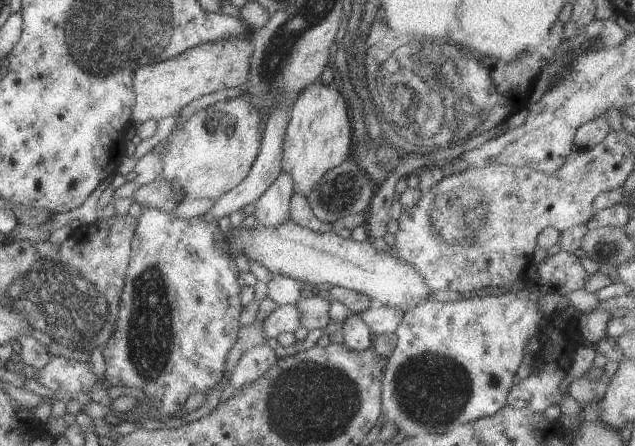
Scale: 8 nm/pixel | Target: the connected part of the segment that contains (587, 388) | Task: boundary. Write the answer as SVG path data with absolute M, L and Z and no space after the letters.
M608 361L602 368L602 371L604 371L602 379L598 379L598 381L592 381L586 377L575 379L568 388L568 394L582 406L597 404L606 395L610 378L614 377L618 367L618 363Z

